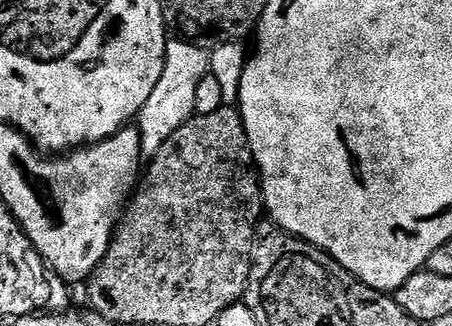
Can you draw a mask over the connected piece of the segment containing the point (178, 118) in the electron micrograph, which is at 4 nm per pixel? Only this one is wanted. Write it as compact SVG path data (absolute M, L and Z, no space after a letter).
M172 40L169 41L168 47L164 49L162 76L158 76L158 84L154 84L154 92L150 92L150 100L146 100L146 104L142 104L138 115L142 155L145 159L155 158L158 148L162 148L162 144L166 144L166 140L170 140L170 136L174 136L174 132L178 132L178 128L182 128L182 124L186 124L196 114L194 92L198 90L198 80L202 80L210 73L209 51L207 49L203 50L200 46L203 45L192 40Z

